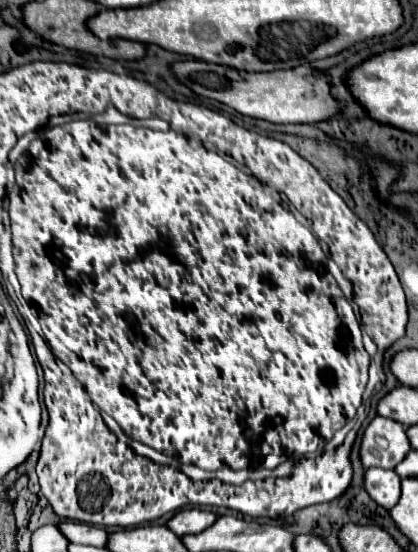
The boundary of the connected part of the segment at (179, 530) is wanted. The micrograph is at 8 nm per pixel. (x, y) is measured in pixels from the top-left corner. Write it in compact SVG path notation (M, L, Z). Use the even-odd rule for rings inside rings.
M193 508L193 510L177 512L177 514L167 522L167 526L169 526L177 536L187 536L187 534L199 534L199 532L207 530L215 520L217 520L217 516L215 516L213 512Z

